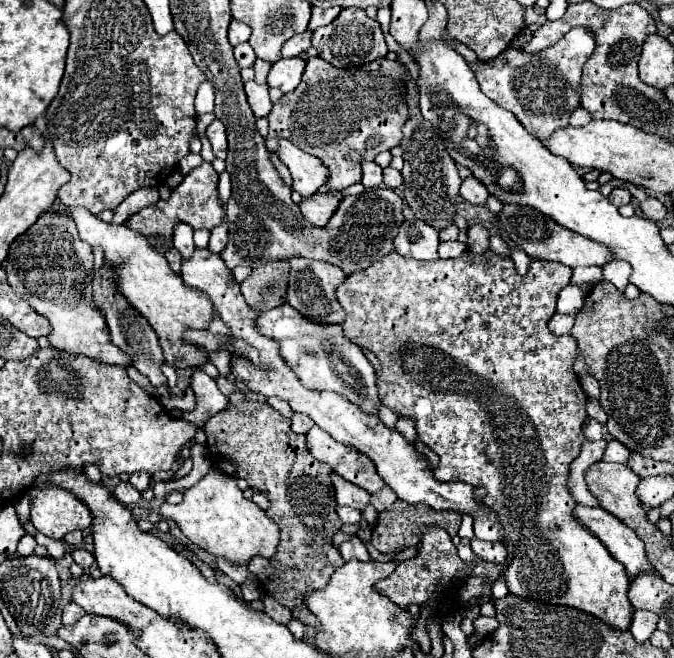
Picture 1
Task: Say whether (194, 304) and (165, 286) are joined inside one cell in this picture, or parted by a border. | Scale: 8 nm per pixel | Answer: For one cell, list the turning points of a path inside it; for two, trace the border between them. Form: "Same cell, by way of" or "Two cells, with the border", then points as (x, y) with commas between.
Same cell, by way of (178, 301)

